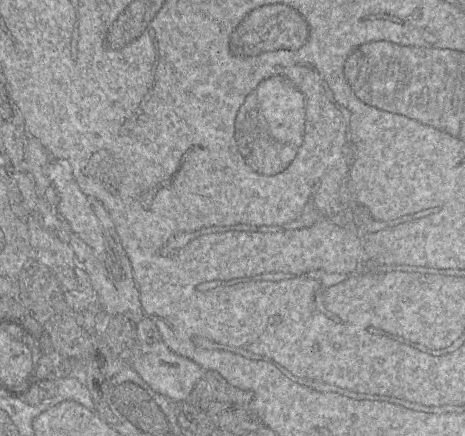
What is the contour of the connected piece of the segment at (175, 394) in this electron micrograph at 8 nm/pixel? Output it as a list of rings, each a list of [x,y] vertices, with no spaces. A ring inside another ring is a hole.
[[[162,340],[154,344],[138,343],[130,361],[131,367],[155,392],[175,402],[189,401],[197,382],[204,378],[204,370],[192,360],[173,352]]]

